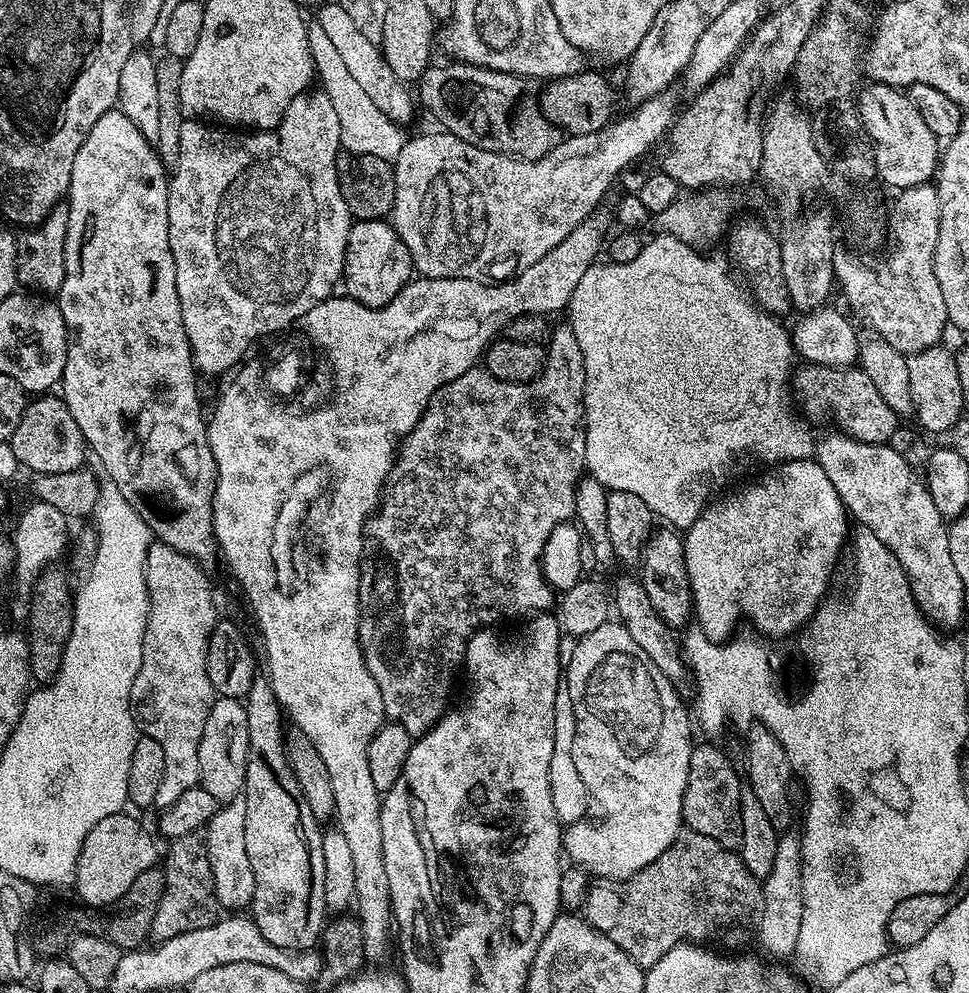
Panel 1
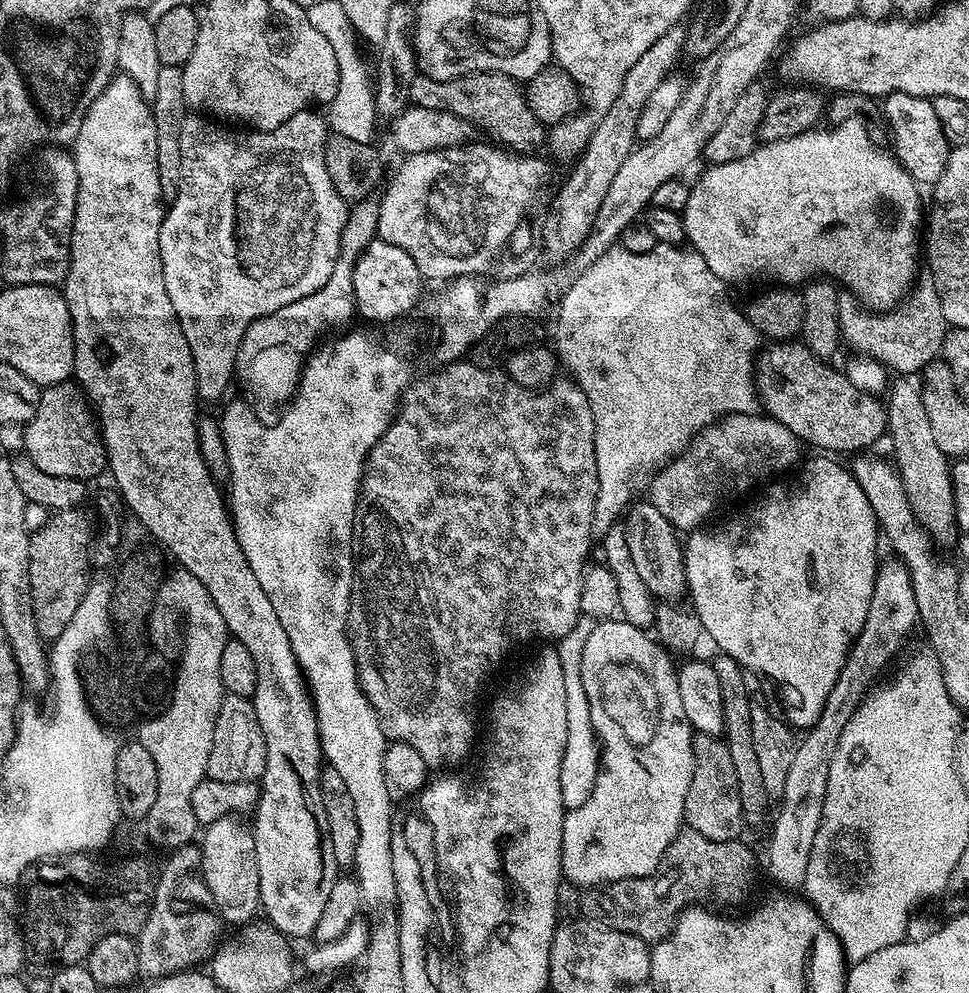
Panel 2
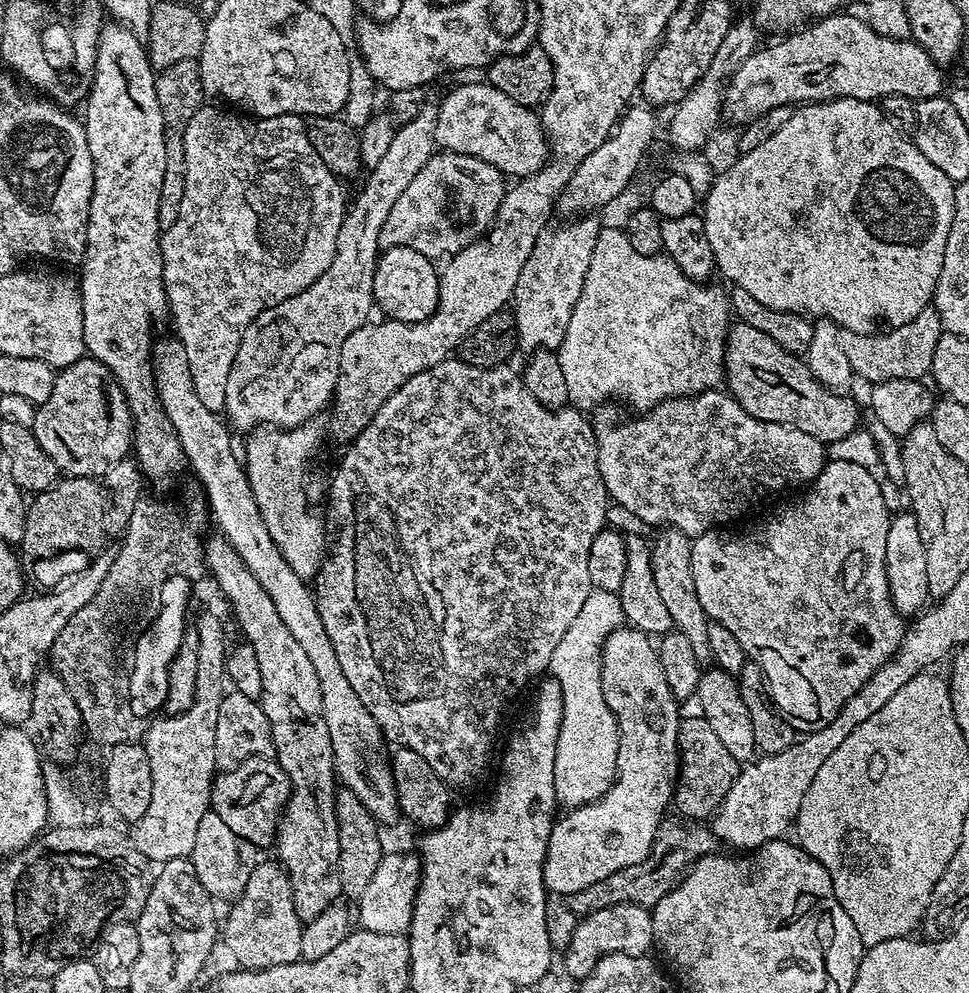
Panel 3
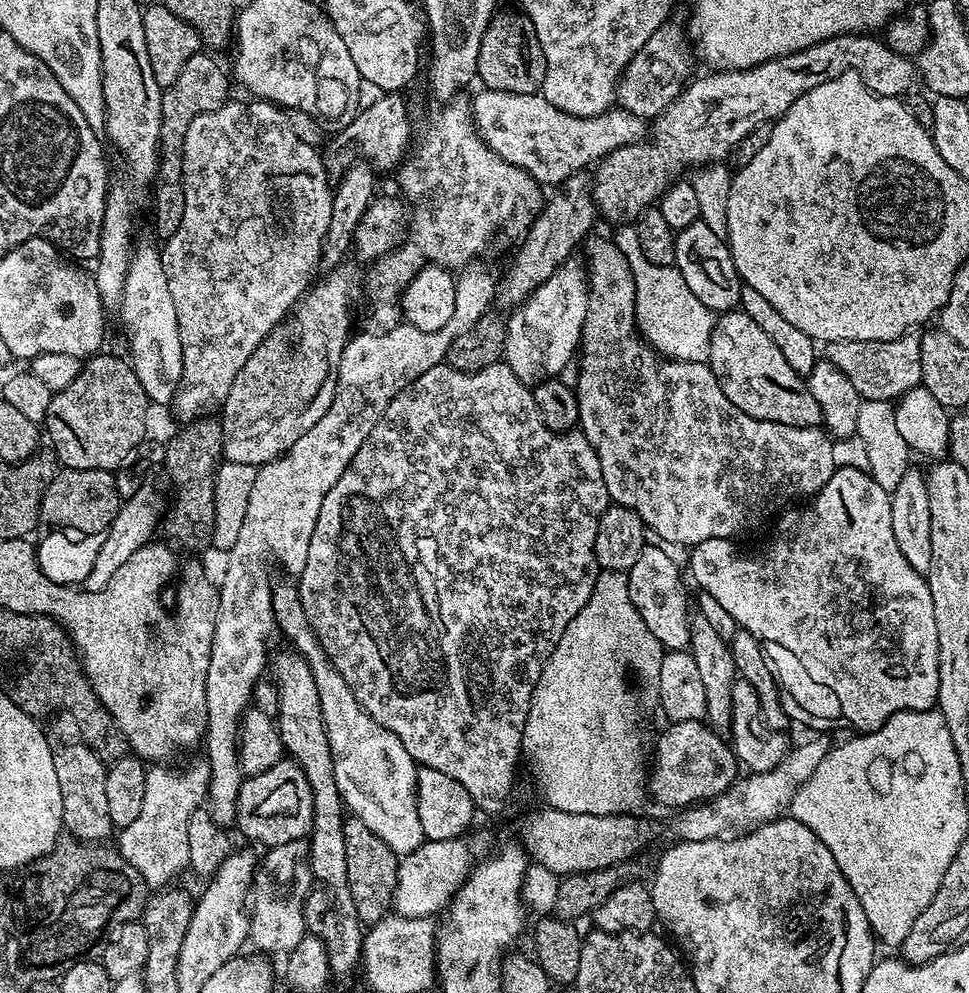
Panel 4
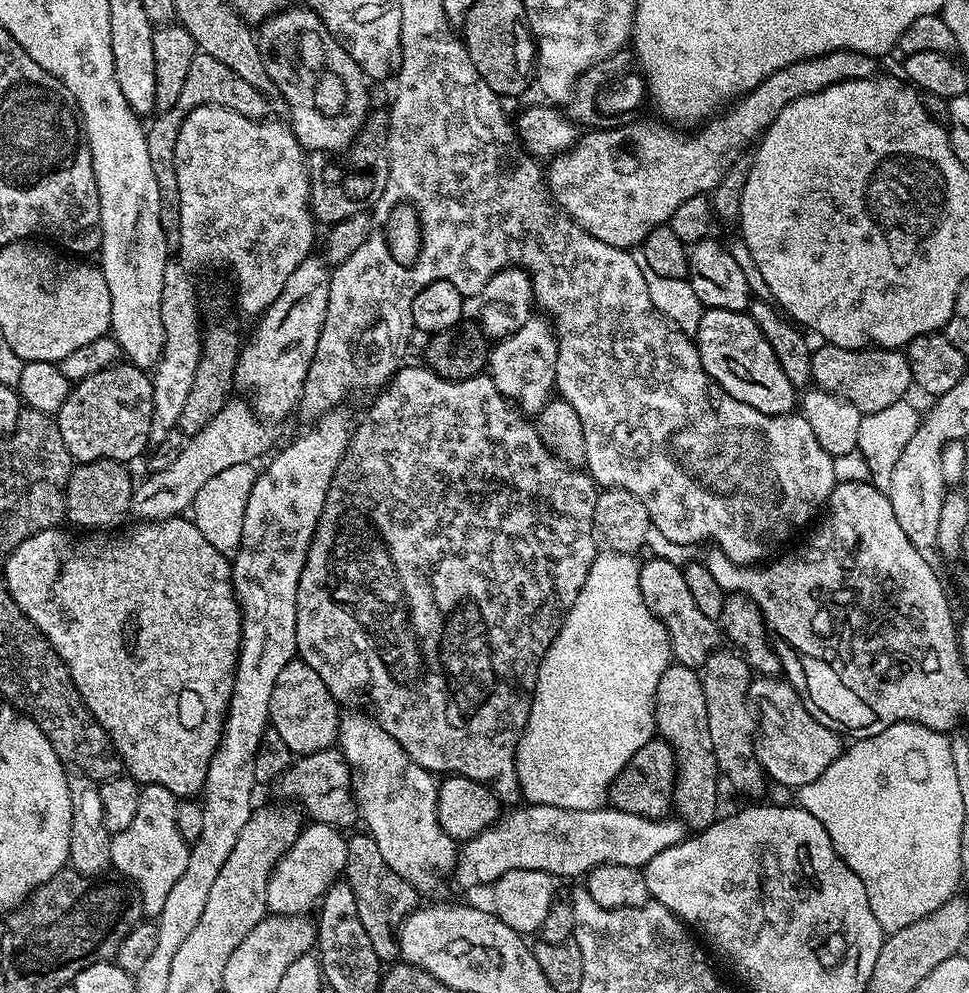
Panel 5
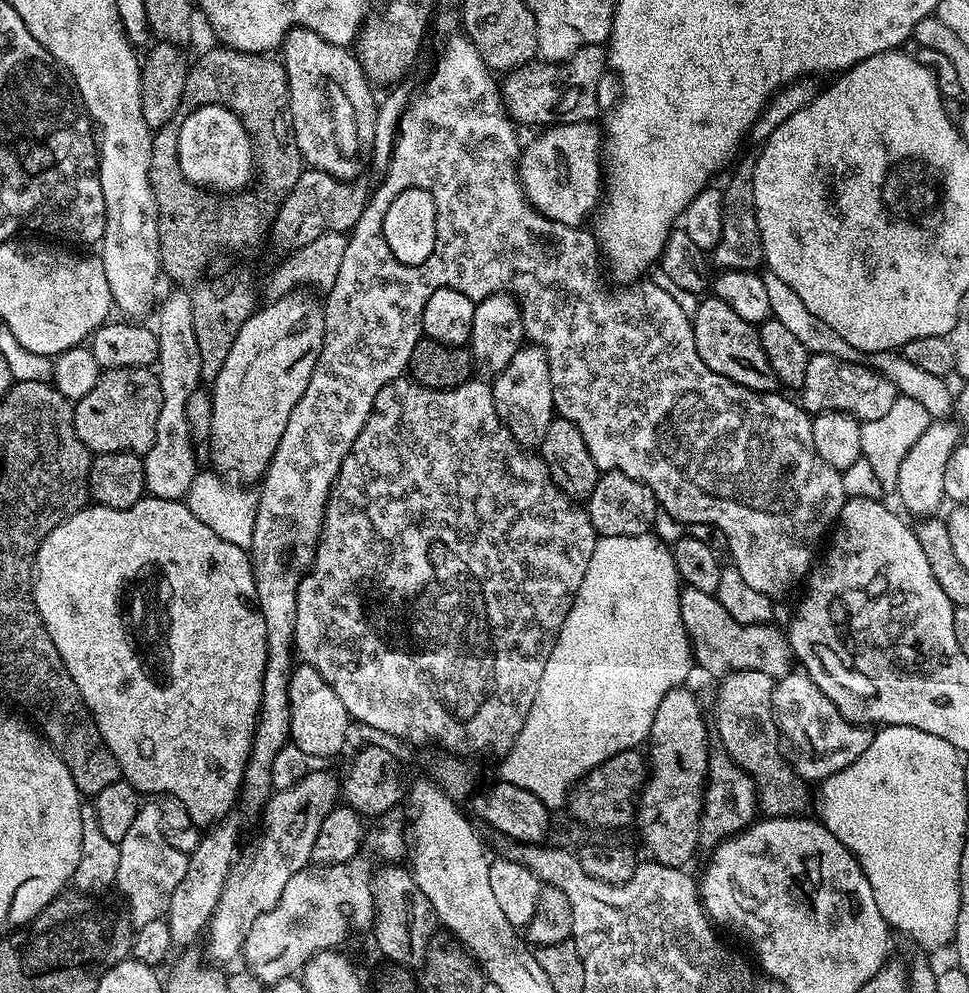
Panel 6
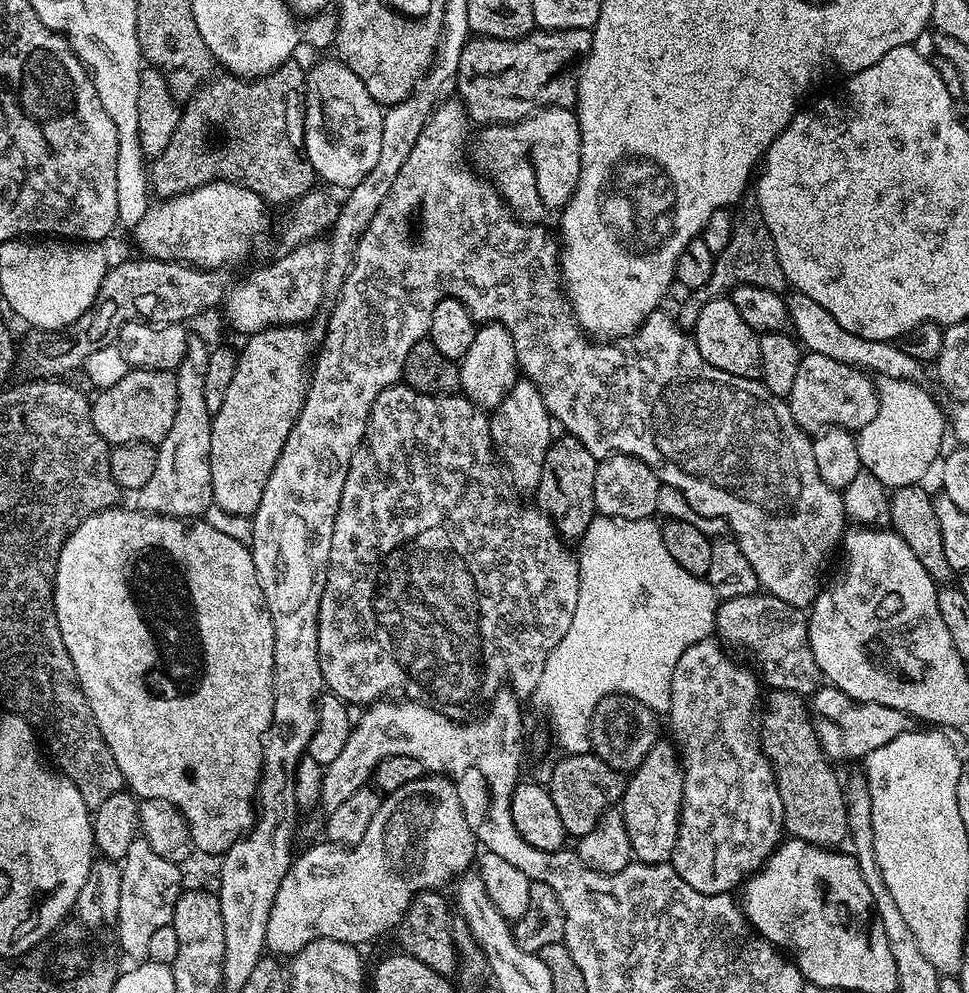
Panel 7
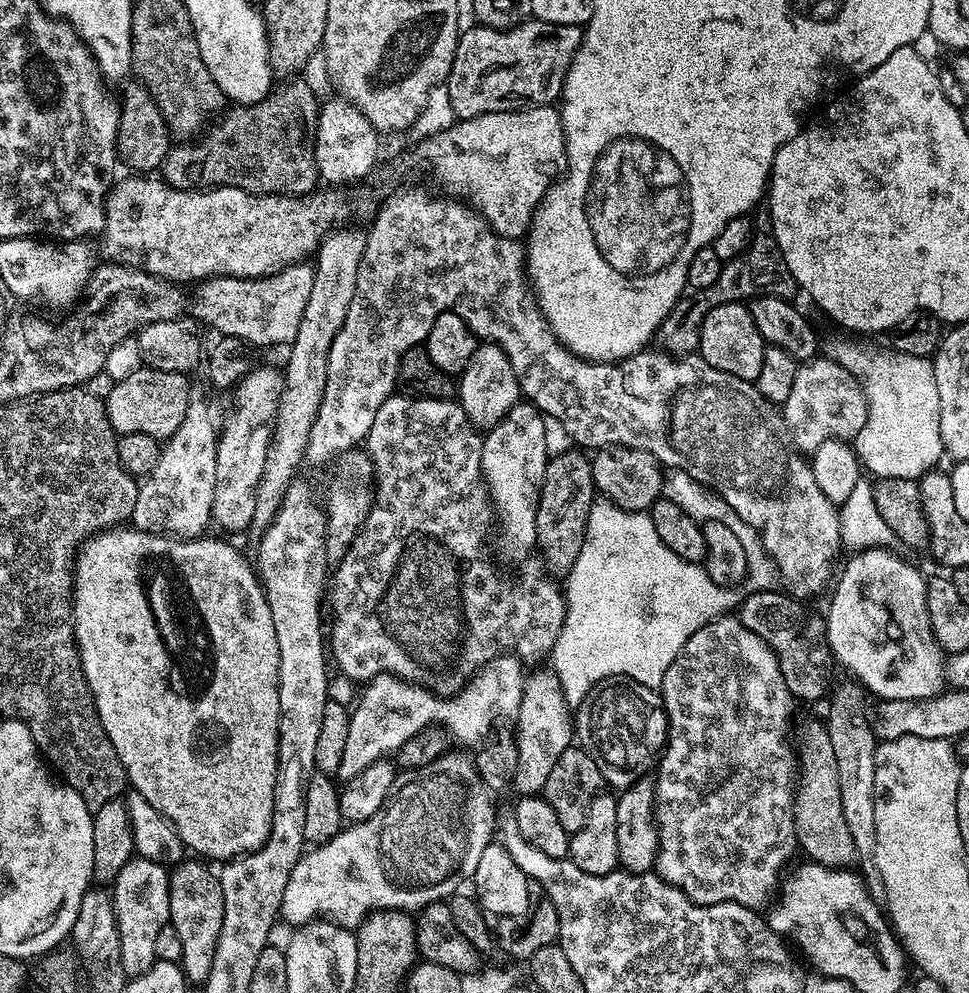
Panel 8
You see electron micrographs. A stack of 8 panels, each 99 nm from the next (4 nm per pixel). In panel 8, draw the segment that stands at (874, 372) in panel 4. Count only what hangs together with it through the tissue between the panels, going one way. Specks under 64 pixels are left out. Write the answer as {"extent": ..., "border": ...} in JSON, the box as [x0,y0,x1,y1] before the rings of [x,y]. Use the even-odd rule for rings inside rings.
{"extent":[782,358,866,454],"border":[[[817,358],[801,363],[794,374],[794,386],[790,390],[790,398],[782,405],[784,421],[788,427],[788,435],[794,438],[794,444],[801,453],[811,454],[822,446],[822,442],[842,440],[855,441],[856,435],[866,426],[866,394],[862,394],[862,386],[850,374],[850,370],[842,370],[838,362],[827,358]]]}

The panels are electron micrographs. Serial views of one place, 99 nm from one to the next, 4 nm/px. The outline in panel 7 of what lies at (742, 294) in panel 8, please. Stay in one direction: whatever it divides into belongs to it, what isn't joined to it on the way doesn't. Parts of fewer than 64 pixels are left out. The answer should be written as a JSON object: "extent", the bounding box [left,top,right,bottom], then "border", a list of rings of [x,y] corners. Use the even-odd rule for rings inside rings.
{"extent":[678,199,789,330],"border":[[[745,199],[732,212],[730,242],[726,250],[715,253],[715,257],[710,282],[706,282],[706,286],[695,289],[688,299],[679,305],[678,323],[685,330],[695,329],[698,314],[702,306],[706,306],[706,302],[727,297],[740,284],[753,284],[762,290],[778,293],[783,293],[789,287],[786,274],[782,270],[782,262],[778,262],[778,250],[774,246],[774,238],[770,238],[766,218],[762,218],[762,210],[756,205],[755,199]]]}

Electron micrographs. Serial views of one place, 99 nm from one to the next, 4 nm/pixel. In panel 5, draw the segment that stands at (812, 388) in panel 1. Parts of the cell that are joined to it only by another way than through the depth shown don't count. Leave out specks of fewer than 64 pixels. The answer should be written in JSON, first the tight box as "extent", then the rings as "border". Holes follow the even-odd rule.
{"extent":[694,308,798,416],"border":[[[704,308],[700,313],[698,330],[694,333],[694,343],[700,351],[700,361],[708,379],[725,388],[740,402],[771,416],[789,415],[797,407],[798,390],[790,378],[782,374],[782,366],[778,366],[778,358],[774,358],[770,342],[766,342],[762,330],[758,330],[748,312]]]}

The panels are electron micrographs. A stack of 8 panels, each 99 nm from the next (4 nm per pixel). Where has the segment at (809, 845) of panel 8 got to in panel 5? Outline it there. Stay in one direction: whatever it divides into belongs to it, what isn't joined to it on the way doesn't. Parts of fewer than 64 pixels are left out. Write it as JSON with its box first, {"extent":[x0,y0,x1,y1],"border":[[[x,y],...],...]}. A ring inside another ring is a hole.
{"extent":[701,648,767,796],"border":[[[723,648],[714,650],[701,668],[706,714],[717,766],[721,775],[740,792],[754,796],[763,792],[767,781],[755,757],[755,736],[758,724],[748,708],[752,671],[747,659]]]}

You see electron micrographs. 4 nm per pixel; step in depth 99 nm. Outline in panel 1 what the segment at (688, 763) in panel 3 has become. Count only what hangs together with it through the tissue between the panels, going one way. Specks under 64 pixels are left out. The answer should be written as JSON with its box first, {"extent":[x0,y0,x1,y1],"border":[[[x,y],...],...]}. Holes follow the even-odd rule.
{"extent":[682,742,743,849],"border":[[[710,742],[695,743],[691,752],[691,768],[686,782],[686,794],[682,798],[684,824],[691,831],[706,834],[706,838],[714,838],[714,842],[718,842],[724,848],[739,849],[742,842],[741,790],[743,787],[742,778],[740,781],[737,772],[720,747]]]}

